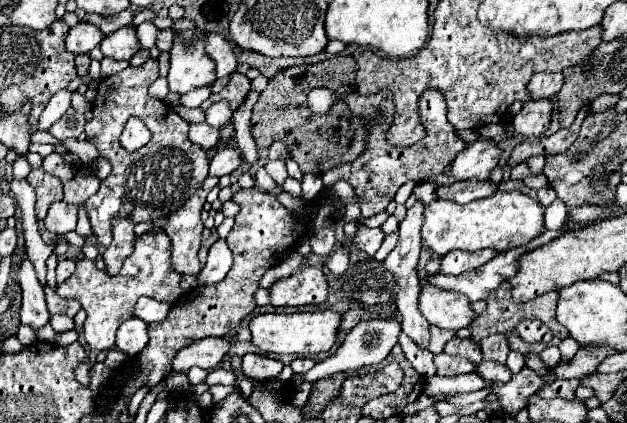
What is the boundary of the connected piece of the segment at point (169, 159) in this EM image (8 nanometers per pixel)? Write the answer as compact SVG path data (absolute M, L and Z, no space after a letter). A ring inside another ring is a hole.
M149 58L143 66L129 66L127 70L101 80L91 110L93 120L85 124L87 140L93 142L99 154L111 162L111 174L101 182L99 192L87 200L91 228L103 246L111 240L109 224L113 218L131 218L137 224L165 218L169 212L181 208L181 204L207 178L209 158L203 148L197 148L197 144L189 140L189 124L175 114L173 108L167 108L167 104L151 98L147 92L157 78L157 60ZM131 116L141 118L153 134L151 142L137 152L127 152L119 144L119 134Z

